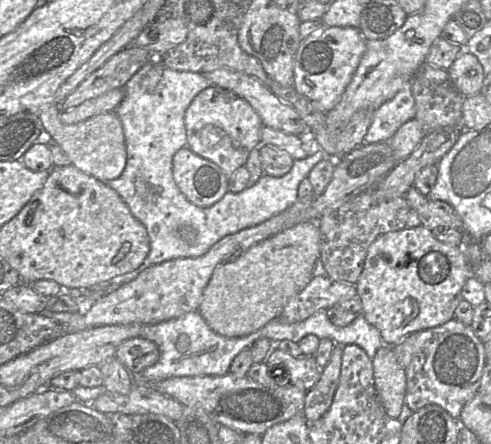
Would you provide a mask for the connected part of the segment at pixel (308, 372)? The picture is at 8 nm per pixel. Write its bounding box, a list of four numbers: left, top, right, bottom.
[264,347,322,393]

